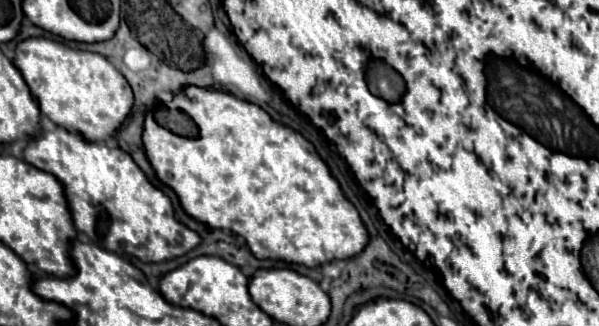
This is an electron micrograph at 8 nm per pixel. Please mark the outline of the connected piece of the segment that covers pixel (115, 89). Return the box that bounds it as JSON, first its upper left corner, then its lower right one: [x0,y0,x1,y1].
[16,39,134,141]

